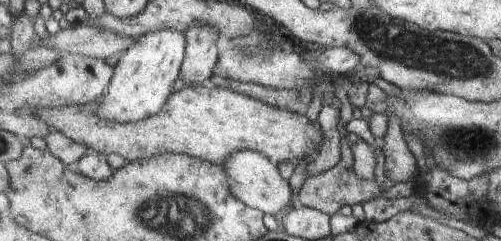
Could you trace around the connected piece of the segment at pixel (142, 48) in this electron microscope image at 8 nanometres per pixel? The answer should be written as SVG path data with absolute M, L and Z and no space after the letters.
M166 28L160 31L148 32L135 38L134 43L123 51L117 63L115 71L106 94L100 98L101 109L99 114L103 118L110 118L119 122L137 122L147 117L158 115L165 106L165 101L173 92L172 85L181 77L181 69L185 61L187 48L187 35L178 28Z

